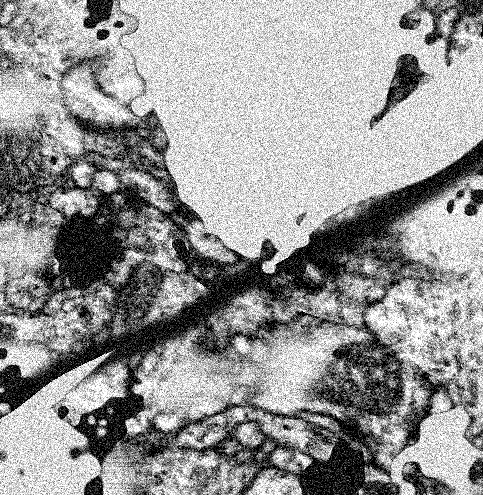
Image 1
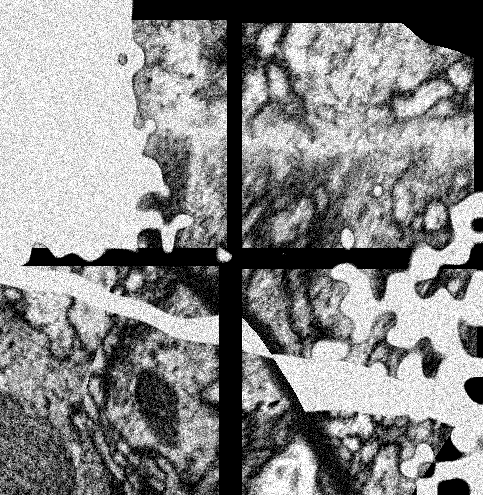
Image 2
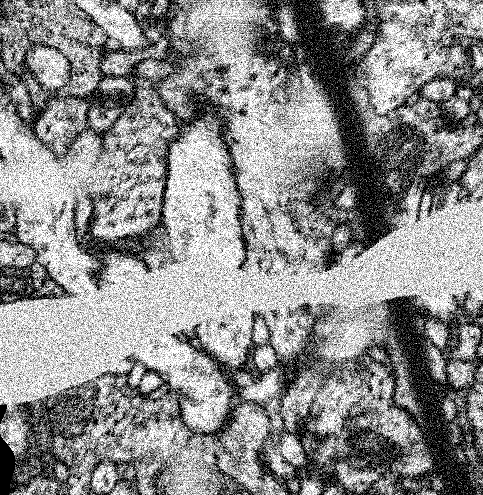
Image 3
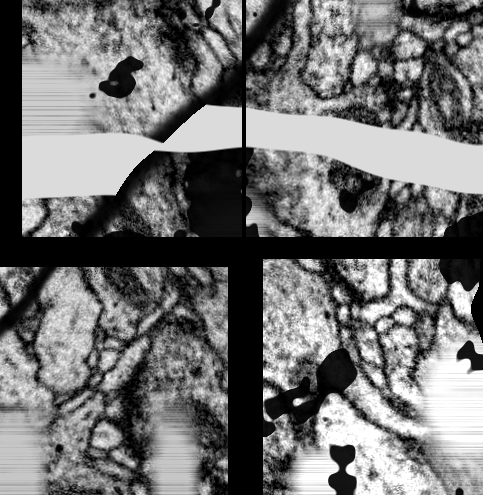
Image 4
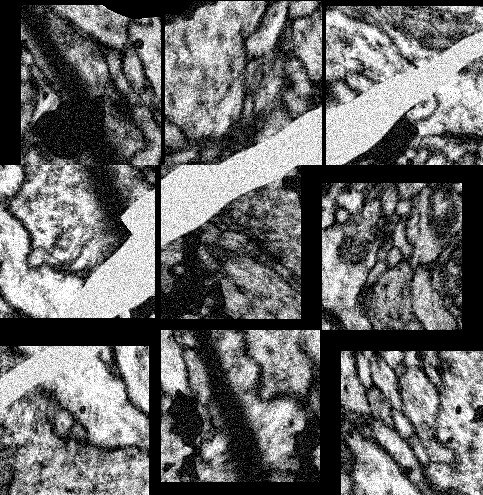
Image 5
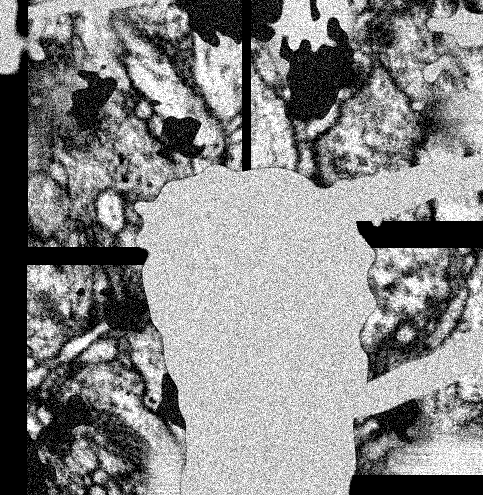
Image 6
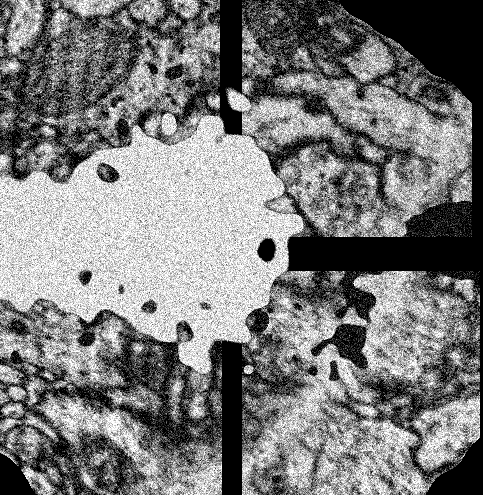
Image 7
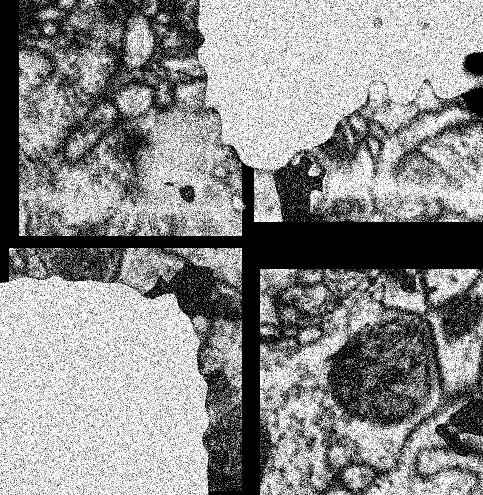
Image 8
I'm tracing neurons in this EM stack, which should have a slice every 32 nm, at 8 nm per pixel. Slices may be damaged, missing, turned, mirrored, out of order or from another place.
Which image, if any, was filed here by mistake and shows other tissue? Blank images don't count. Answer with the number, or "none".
8

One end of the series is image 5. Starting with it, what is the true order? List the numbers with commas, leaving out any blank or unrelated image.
5, 2, 4, 7, 6, 3, 1

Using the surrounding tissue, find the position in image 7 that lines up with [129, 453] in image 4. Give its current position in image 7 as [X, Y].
[79, 152]

